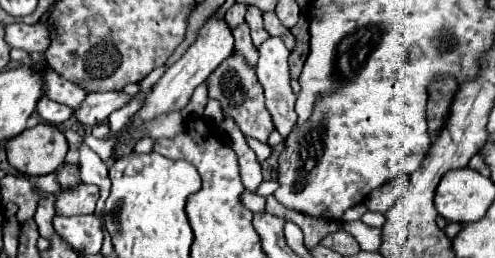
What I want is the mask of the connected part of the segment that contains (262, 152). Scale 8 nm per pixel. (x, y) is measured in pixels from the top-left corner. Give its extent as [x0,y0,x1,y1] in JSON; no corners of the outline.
[247,139,273,161]

